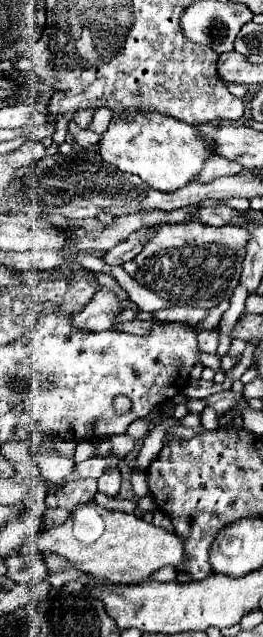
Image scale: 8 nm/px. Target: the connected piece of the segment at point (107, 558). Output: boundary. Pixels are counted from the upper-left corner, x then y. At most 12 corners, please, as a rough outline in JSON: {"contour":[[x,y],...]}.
{"contour":[[78,506],[24,548],[110,584],[140,584],[188,556],[136,514]]}

